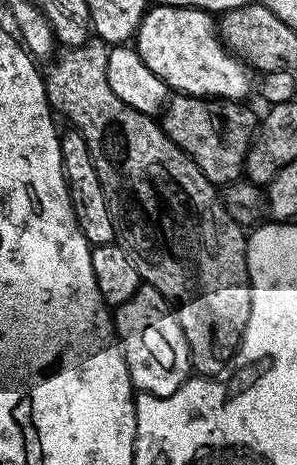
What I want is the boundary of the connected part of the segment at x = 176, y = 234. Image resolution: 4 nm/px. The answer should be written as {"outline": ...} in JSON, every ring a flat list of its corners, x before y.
{"outline":[[88,39,84,45,64,48,62,50,63,54,60,52,50,62,50,64,52,63,51,70,46,70,45,73,47,101,56,114,64,113,71,120,70,124,83,136,85,143,89,143,89,155,93,155,93,167,97,167,97,179,101,179,101,187,105,191,105,199,107,200,107,206,115,224,115,235,118,244,122,245,130,253,131,258,135,261,140,278,146,284,153,286,166,299,168,305,171,306,177,323,185,335,185,343,189,347,189,359,191,360,192,370,204,377,218,378,220,376,219,372,227,364,229,364,228,366,232,364,233,358,236,356,239,348,239,343,243,339,245,327,249,323,249,315,251,314,251,280,247,274,248,234,245,232,244,226,235,222,230,217,228,211,225,211,220,197,220,190,204,175,201,167,197,167,197,163,193,158,188,157,186,153,182,153,169,140,165,135,162,124,154,116,137,111,133,107,129,107,129,103,117,99,117,94,113,91,113,87,109,87,109,75,105,75,107,51,108,46,98,39]]}

